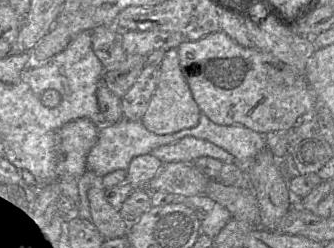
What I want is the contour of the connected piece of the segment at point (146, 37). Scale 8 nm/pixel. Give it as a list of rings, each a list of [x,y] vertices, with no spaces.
[[[148,30],[124,31],[121,34],[121,41],[126,54],[146,56],[154,50],[176,49],[188,39],[178,32]]]

